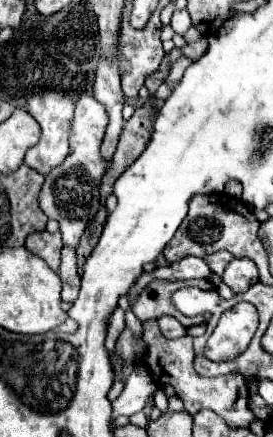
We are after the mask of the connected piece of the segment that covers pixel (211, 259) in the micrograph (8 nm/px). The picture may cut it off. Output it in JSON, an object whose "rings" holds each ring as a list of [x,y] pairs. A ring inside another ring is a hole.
{"rings":[[[219,250],[219,252],[213,252],[213,254],[205,256],[207,266],[209,266],[209,268],[213,270],[213,274],[217,274],[217,276],[223,274],[225,266],[227,266],[231,260],[233,260],[233,256],[231,256],[227,250]]]}

